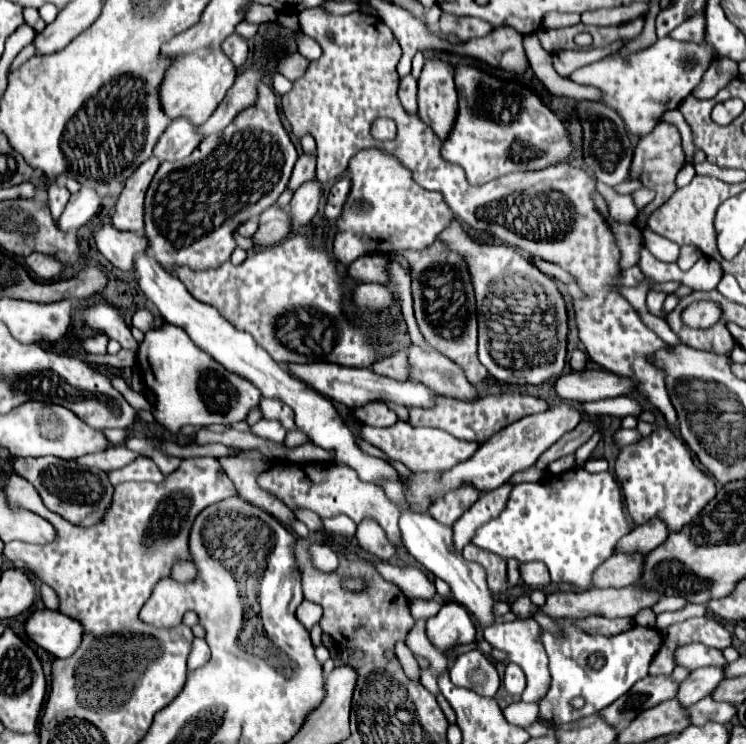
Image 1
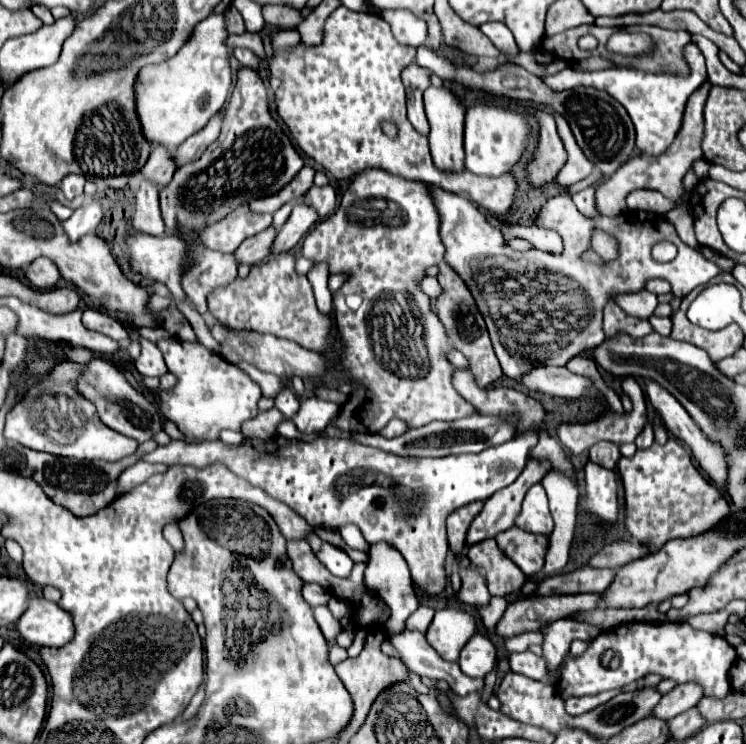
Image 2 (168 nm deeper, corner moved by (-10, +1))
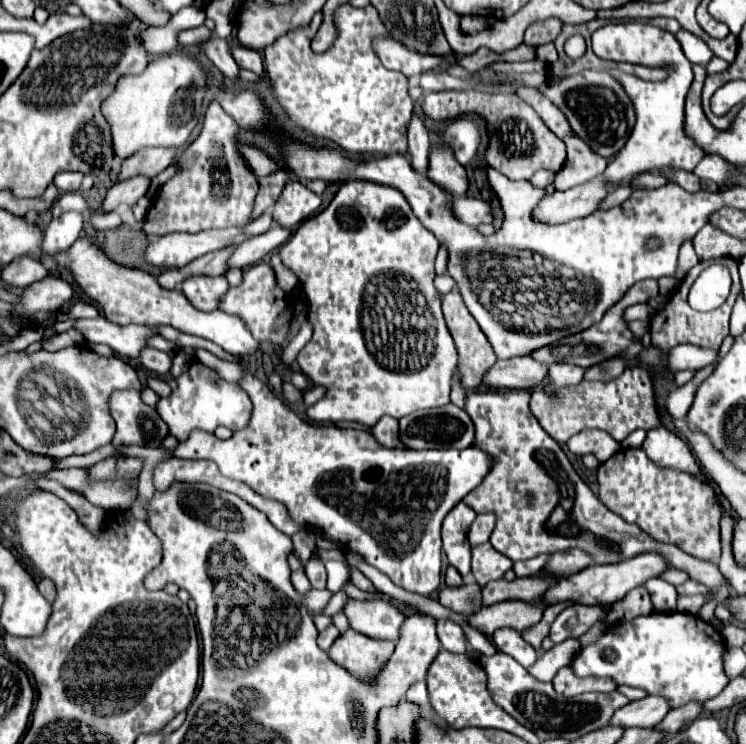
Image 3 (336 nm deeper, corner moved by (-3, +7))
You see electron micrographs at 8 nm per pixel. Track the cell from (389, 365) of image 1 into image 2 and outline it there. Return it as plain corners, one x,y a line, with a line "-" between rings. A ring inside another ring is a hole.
368,169
354,177
342,197
338,211
318,221
302,243
300,253
312,259
314,265
324,261
328,263
330,273
348,275
340,291
332,295
336,327
342,339
340,369
354,385
348,401
330,421
342,431
378,433
394,417
402,419
408,427
420,427
436,419
452,421
476,413
474,407
470,407
470,403
466,403
452,385
456,367
446,359
446,353
454,347
446,337
438,315
432,311
430,297
420,289
426,269
444,261
444,245
438,237
438,223
436,209
432,207
432,199
428,199
428,191
422,183
394,177
380,169
-
350,293
358,293
364,299
356,311
348,309
344,301

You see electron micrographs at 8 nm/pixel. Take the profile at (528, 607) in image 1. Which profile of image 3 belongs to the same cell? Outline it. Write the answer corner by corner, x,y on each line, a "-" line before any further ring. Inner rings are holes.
511,599
489,607
481,607
477,613
469,615
469,623
487,637
491,637
501,627
525,631
541,621
545,607
547,607
545,601
525,603
519,599

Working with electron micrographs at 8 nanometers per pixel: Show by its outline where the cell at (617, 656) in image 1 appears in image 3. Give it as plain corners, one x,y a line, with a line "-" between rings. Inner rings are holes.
651,613
641,615
631,621
619,621
605,629
605,633
591,645
581,647
581,651
571,661
573,673
583,677
609,677
617,683
641,687
649,695
663,695
669,699
671,707
681,707
689,701
707,701
725,689
729,677
723,671
723,635
703,619
689,613

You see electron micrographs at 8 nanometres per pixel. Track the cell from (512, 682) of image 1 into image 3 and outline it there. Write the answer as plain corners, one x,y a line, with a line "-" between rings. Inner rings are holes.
497,629
497,633
493,635
493,643
501,653
511,655
513,659
517,659
527,669
537,659
537,651
529,643
525,643
521,639
521,633
515,629

